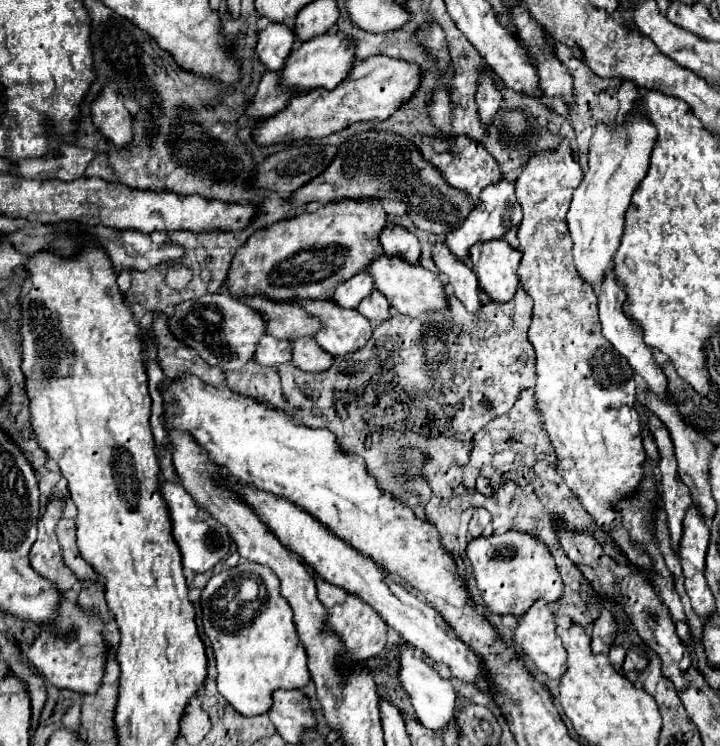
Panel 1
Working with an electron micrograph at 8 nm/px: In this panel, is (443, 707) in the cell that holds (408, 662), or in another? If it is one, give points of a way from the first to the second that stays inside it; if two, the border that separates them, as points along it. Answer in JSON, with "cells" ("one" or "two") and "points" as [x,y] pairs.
{"cells":"one","points":[[424,685]]}

